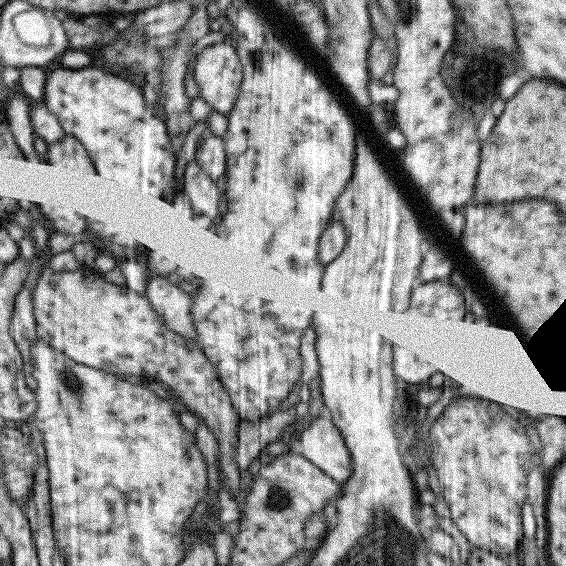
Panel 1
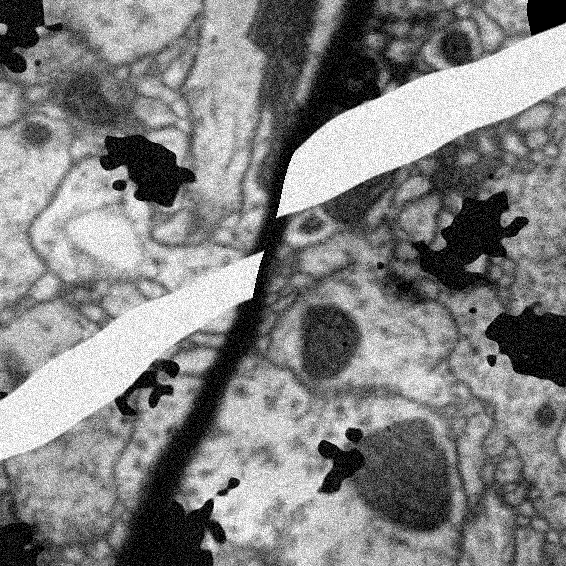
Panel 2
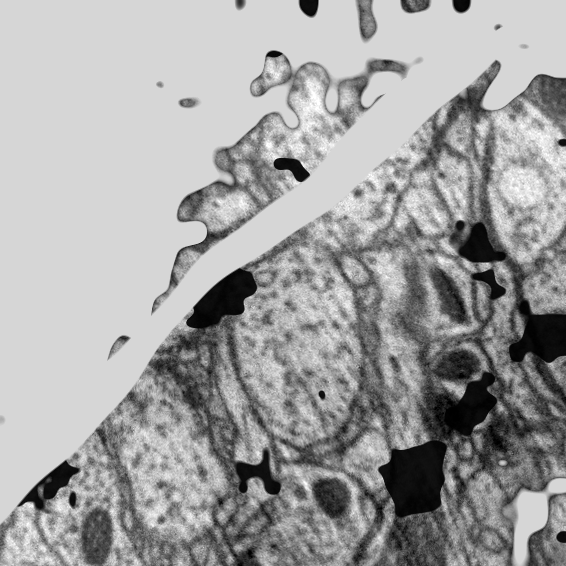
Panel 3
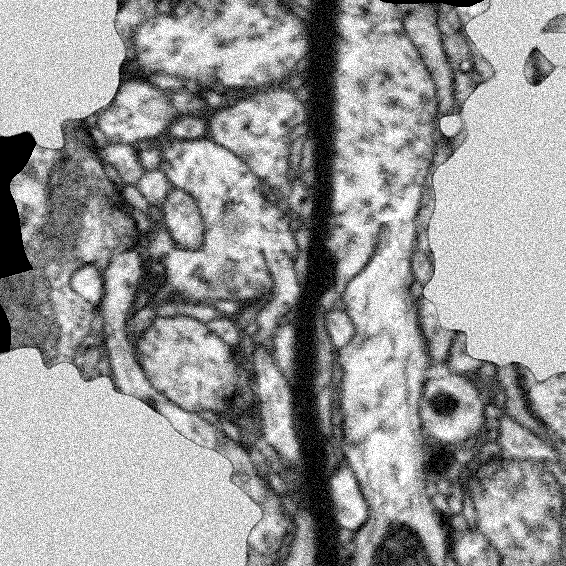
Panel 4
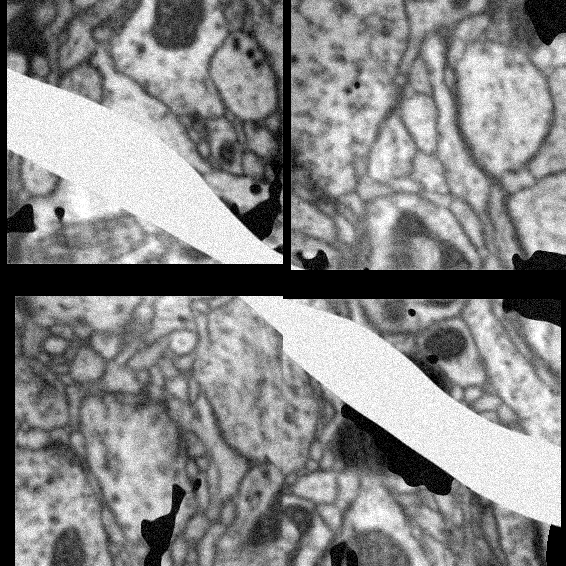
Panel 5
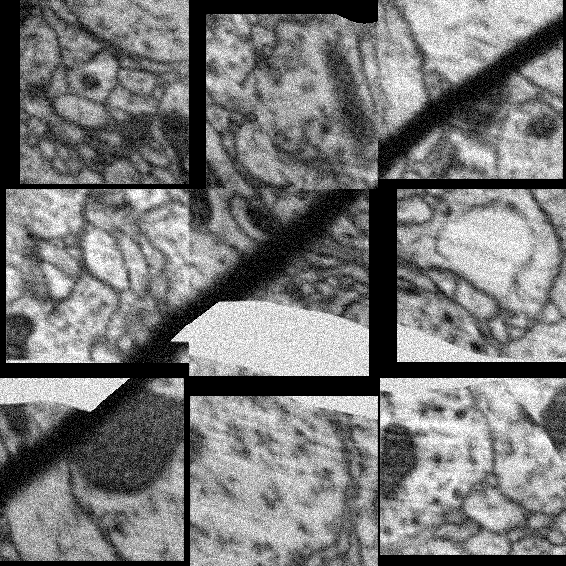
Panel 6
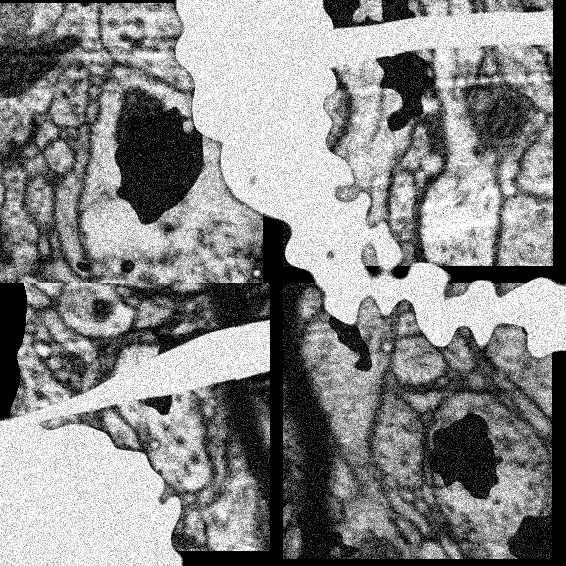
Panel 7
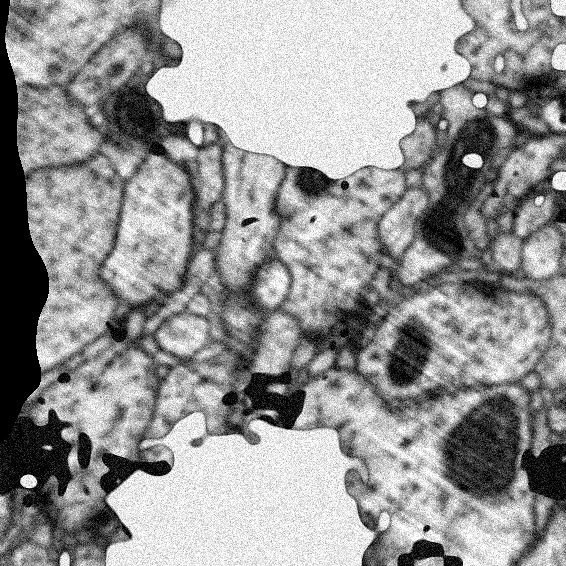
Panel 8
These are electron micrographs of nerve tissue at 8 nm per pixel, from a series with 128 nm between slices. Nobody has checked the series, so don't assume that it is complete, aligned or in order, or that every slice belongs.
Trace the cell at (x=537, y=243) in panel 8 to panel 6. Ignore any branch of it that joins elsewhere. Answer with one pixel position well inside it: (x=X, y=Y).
(x=101, y=257)

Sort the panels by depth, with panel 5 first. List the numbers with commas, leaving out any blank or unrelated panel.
5, 3, 4, 1, 7, 8, 2, 6

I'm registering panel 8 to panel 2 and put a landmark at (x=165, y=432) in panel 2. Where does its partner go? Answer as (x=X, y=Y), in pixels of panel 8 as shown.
(x=182, y=409)

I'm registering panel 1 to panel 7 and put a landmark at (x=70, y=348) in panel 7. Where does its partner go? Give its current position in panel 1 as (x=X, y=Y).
(x=19, y=74)

